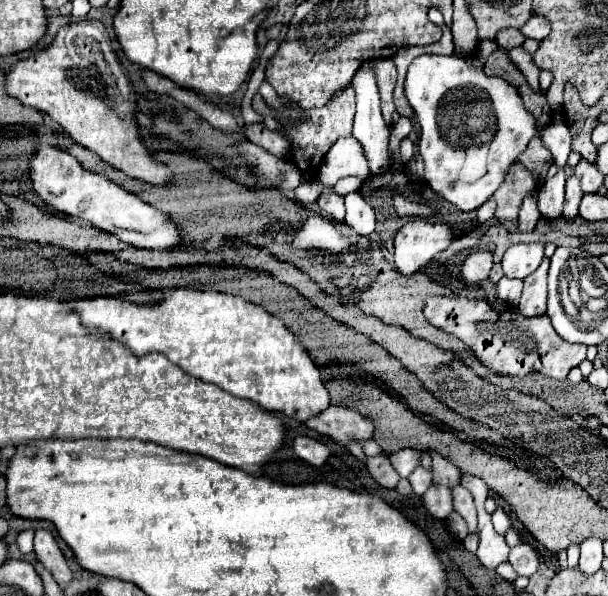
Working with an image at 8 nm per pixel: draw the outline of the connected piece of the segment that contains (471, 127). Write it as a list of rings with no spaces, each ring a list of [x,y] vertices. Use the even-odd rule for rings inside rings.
[[[456,54],[418,56],[408,68],[404,94],[422,128],[418,150],[424,160],[424,180],[444,200],[464,212],[480,208],[500,188],[516,156],[526,150],[534,136],[540,136],[542,144],[552,152],[558,172],[538,190],[538,208],[544,218],[560,218],[566,182],[564,164],[570,154],[570,130],[564,122],[550,122],[538,128],[514,84],[500,76],[486,76],[476,58],[460,58]],[[478,150],[484,154],[488,180],[478,180]]]

